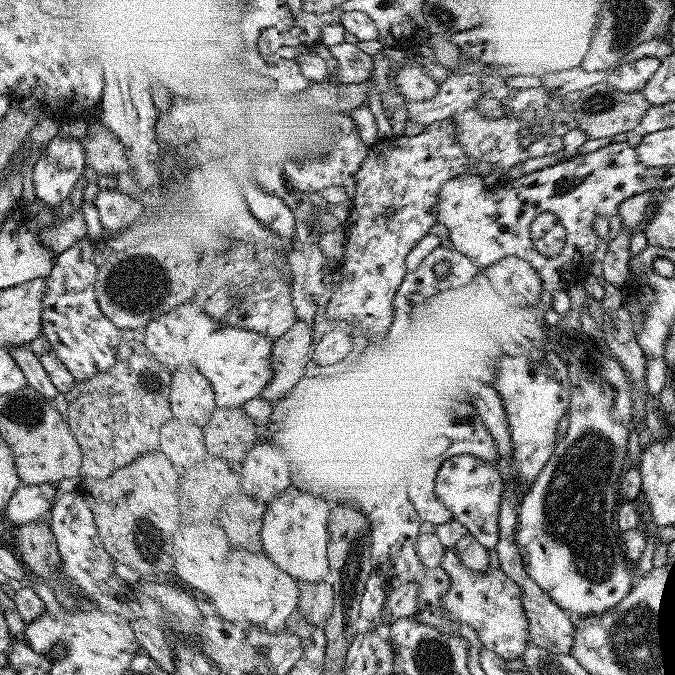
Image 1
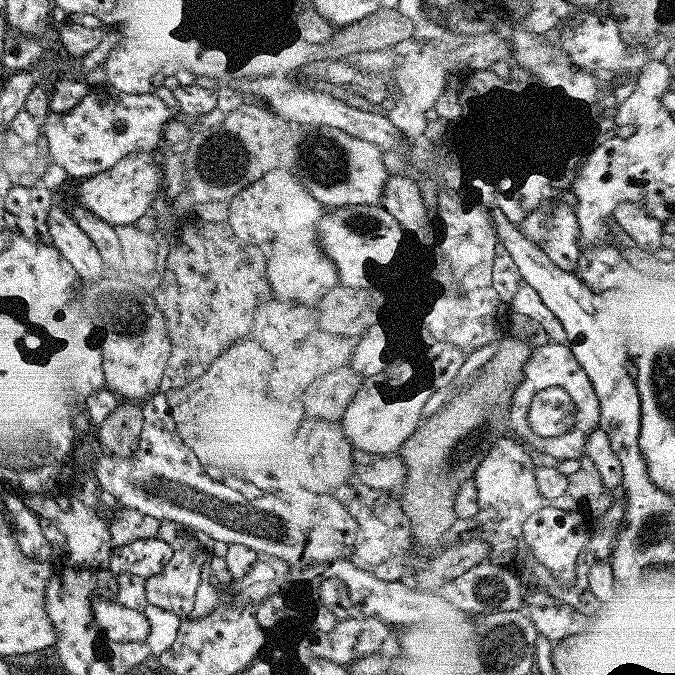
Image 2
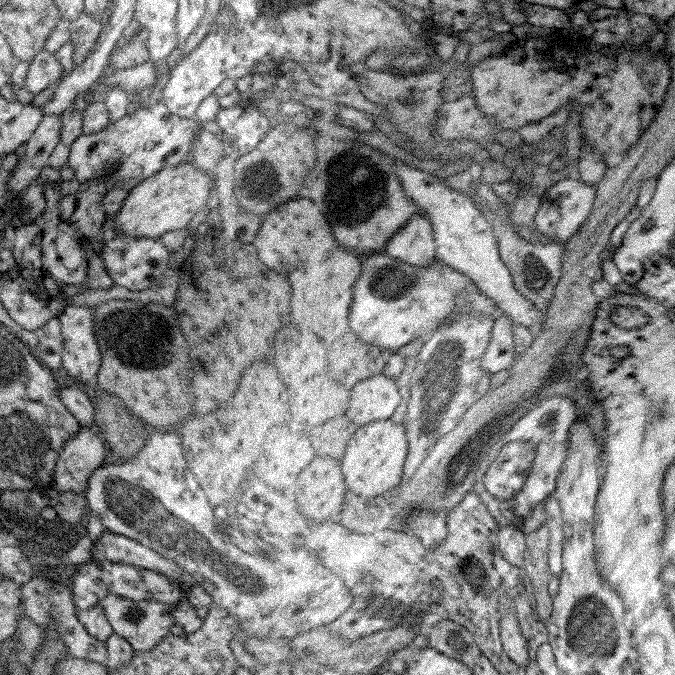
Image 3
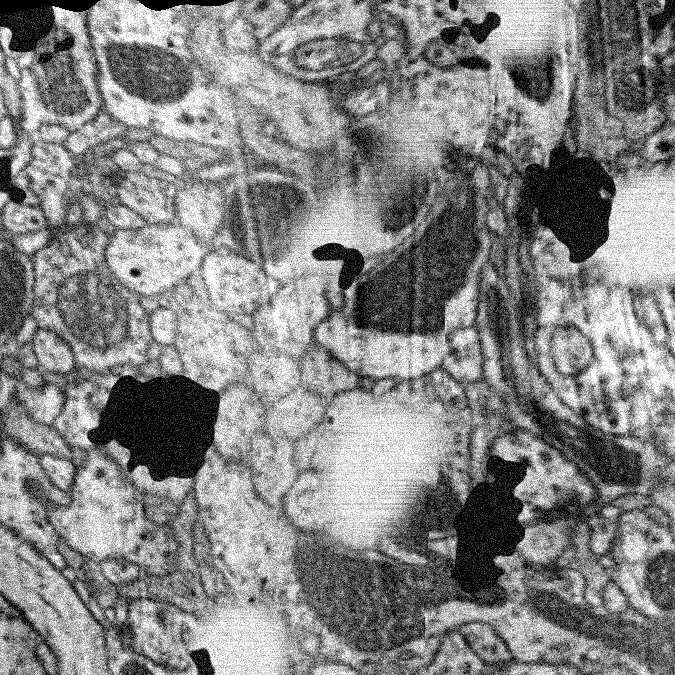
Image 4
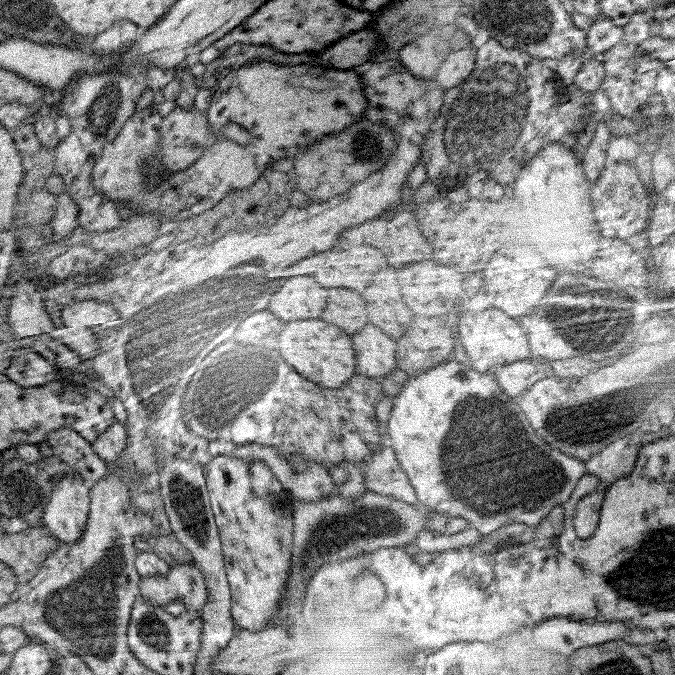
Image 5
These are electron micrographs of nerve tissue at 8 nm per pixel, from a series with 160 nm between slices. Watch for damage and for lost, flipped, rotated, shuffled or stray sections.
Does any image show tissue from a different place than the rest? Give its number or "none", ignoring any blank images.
none

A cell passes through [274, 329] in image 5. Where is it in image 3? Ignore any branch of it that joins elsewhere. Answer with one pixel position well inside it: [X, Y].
[365, 515]

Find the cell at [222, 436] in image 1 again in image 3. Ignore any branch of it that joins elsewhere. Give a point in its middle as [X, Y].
[350, 361]

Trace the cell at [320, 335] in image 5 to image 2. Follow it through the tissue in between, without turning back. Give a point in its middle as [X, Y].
[384, 415]

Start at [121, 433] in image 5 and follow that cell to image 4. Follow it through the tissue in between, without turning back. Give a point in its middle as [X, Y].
[486, 641]

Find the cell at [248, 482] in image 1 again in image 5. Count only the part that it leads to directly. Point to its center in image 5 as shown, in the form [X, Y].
[373, 350]

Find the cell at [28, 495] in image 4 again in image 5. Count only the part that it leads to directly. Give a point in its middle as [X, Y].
[304, 20]

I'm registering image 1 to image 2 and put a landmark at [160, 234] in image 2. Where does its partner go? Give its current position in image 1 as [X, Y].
[76, 343]

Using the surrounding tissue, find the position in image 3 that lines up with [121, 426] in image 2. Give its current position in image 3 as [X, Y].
[115, 443]

